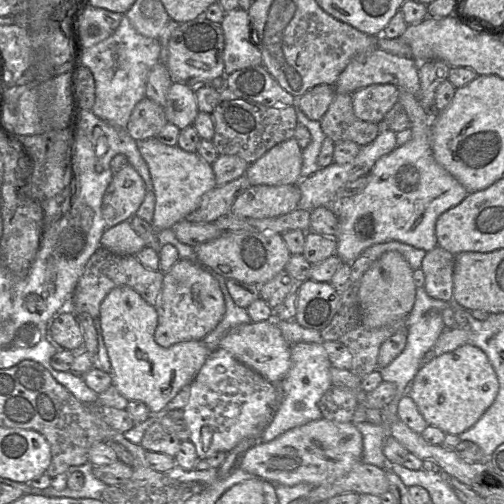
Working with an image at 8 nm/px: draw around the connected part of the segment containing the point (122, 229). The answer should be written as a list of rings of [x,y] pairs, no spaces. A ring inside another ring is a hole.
[[[127,220],[106,228],[100,240],[100,247],[116,254],[135,256],[146,247],[146,243],[133,229],[130,220]]]

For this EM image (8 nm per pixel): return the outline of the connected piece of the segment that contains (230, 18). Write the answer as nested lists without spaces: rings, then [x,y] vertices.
[[[239,7],[225,12],[220,25],[224,34],[225,75],[249,66],[262,65],[261,53],[252,42],[248,11]]]

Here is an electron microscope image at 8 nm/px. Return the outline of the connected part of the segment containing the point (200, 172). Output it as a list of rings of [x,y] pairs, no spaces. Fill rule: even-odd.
[[[156,138],[138,142],[138,149],[145,160],[153,183],[156,197],[152,227],[156,232],[171,229],[174,224],[196,210],[203,195],[216,187],[212,164],[205,161],[196,152],[187,152],[177,145],[169,146]]]

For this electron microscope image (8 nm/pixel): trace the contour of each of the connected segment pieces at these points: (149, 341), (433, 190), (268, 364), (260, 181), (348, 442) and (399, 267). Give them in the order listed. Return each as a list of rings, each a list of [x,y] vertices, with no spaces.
[[[118,286],[106,295],[100,306],[99,320],[111,363],[112,385],[128,401],[138,400],[143,402],[149,408],[151,414],[166,411],[166,405],[183,387],[189,386],[193,382],[211,353],[202,340],[179,342],[168,348],[158,345],[154,338],[158,324],[158,313],[154,306],[148,304],[129,286]]]
[[[399,89],[398,102],[404,108],[411,129],[411,138],[402,146],[397,146],[390,153],[377,160],[368,173],[368,183],[362,192],[354,196],[337,199],[331,207],[339,221],[339,233],[336,237],[337,256],[343,263],[353,263],[368,247],[388,242],[400,241],[426,252],[435,248],[437,237],[435,224],[438,217],[448,209],[458,205],[468,195],[465,187],[443,168],[433,154],[434,113],[426,111],[418,99],[404,89]]]
[[[275,320],[239,324],[229,329],[220,341],[220,348],[275,385],[280,384],[291,367],[291,347]]]
[[[291,138],[275,145],[251,163],[245,175],[252,186],[298,184],[301,180],[302,162],[302,149]]]
[[[321,418],[292,428],[269,442],[258,442],[246,451],[239,467],[273,484],[319,486],[347,474],[362,461],[362,449],[362,435],[355,423]]]
[[[397,251],[385,252],[373,262],[361,278],[358,293],[362,324],[365,328],[375,329],[406,319],[415,302],[417,287],[413,271],[414,269]]]

